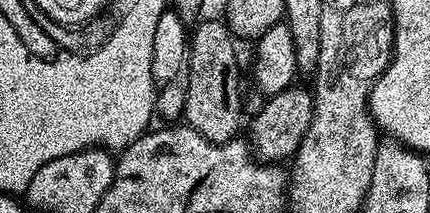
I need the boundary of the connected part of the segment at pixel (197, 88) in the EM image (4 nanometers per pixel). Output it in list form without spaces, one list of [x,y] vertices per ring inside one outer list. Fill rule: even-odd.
[[[224,20],[201,21],[189,39],[189,82],[183,114],[189,128],[210,143],[227,143],[242,132],[241,69],[237,66],[235,38]]]

